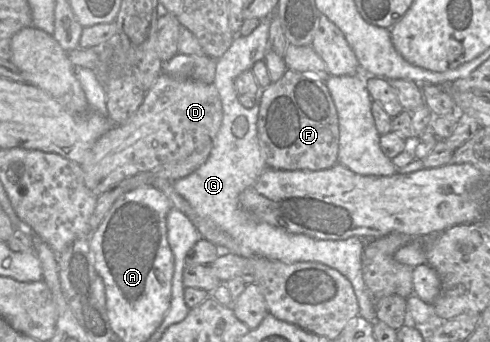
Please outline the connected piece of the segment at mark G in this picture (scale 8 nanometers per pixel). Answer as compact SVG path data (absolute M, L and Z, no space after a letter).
M262 20L251 34L236 35L229 49L217 59L214 85L222 103L222 124L209 157L194 172L173 182L174 189L199 215L211 220L255 255L283 263L318 262L339 271L353 287L359 316L374 323L375 300L362 273L362 258L366 246L364 239L353 236L345 240L319 240L304 234L290 233L259 221L239 203L240 194L256 182L268 165L257 130L259 104L257 102L251 108L241 105L235 79L244 71L251 70L256 62L264 60L262 56L267 53L266 33L266 20Z

